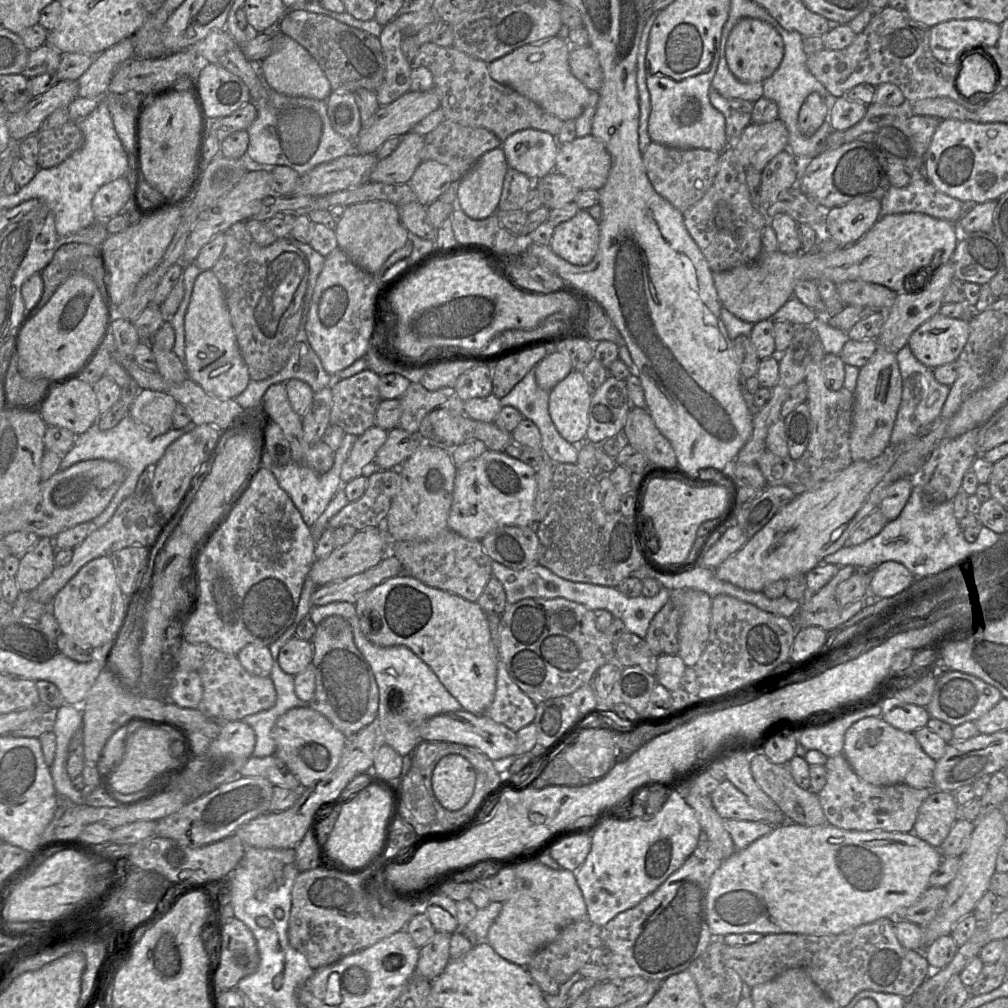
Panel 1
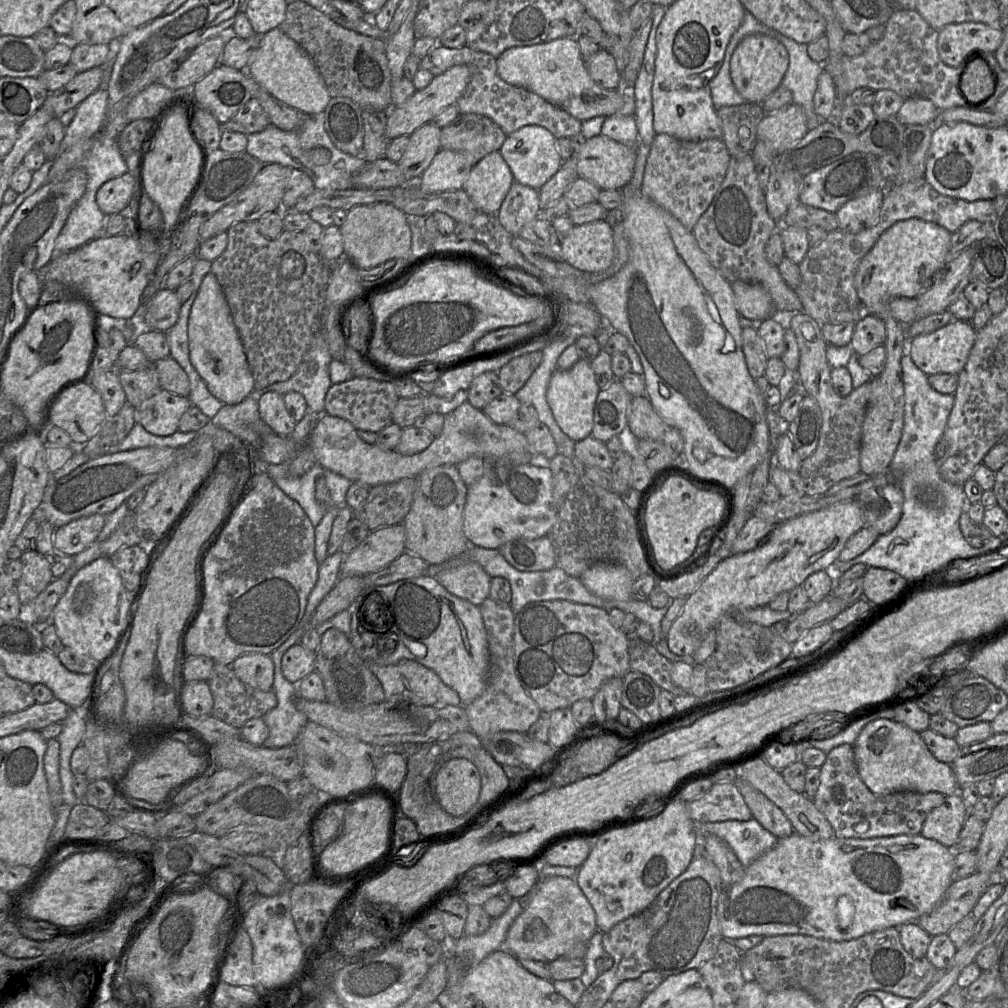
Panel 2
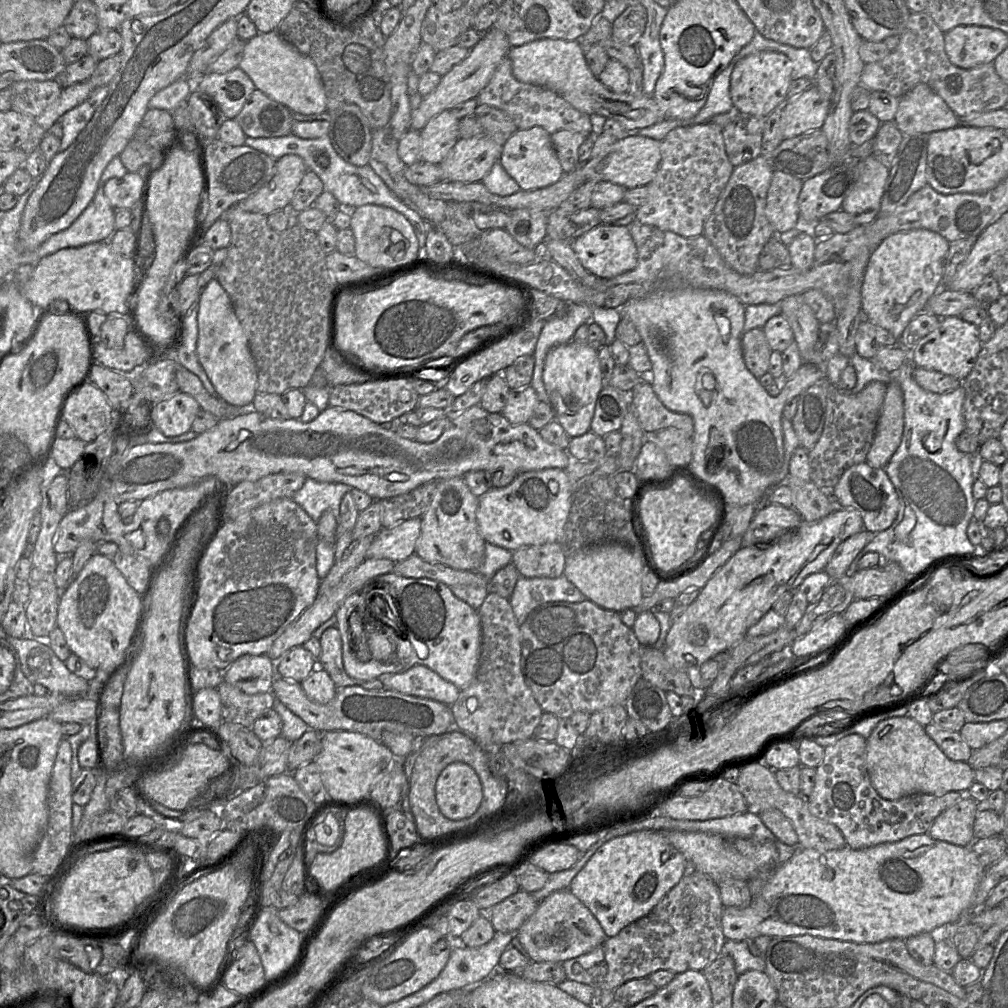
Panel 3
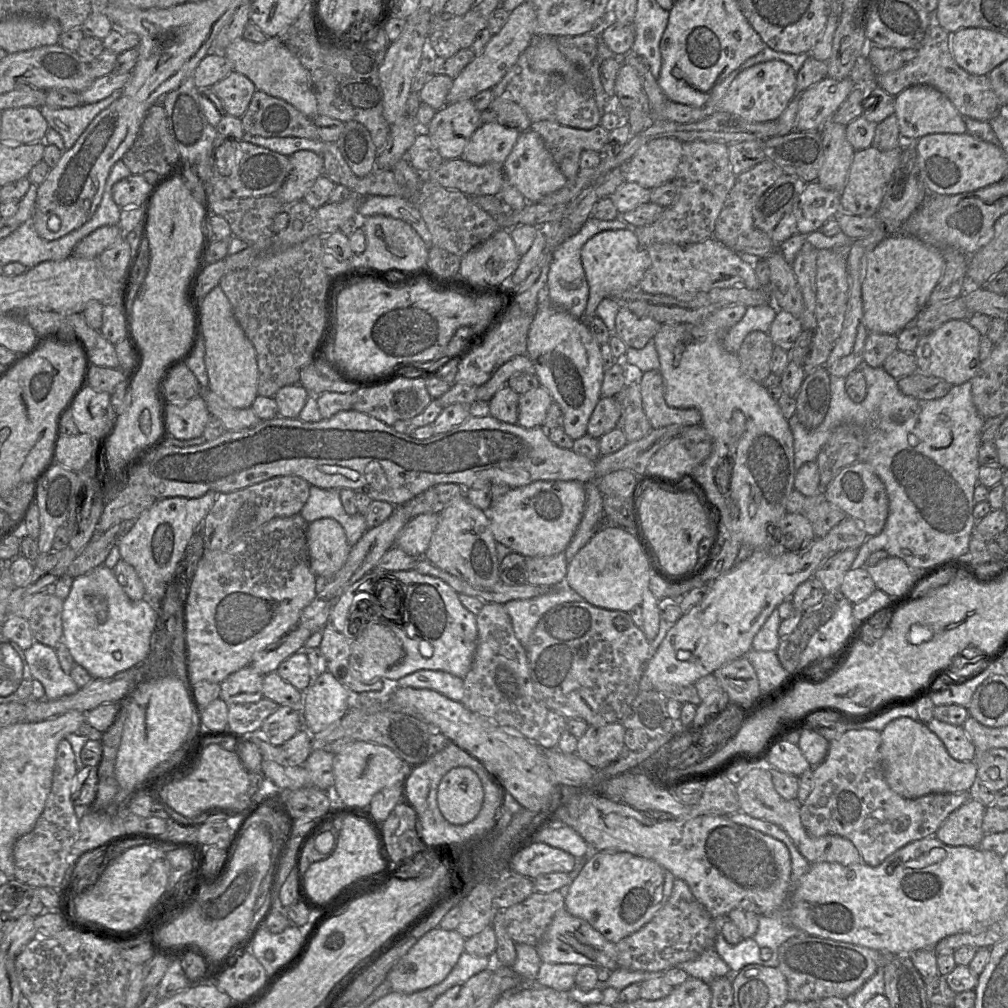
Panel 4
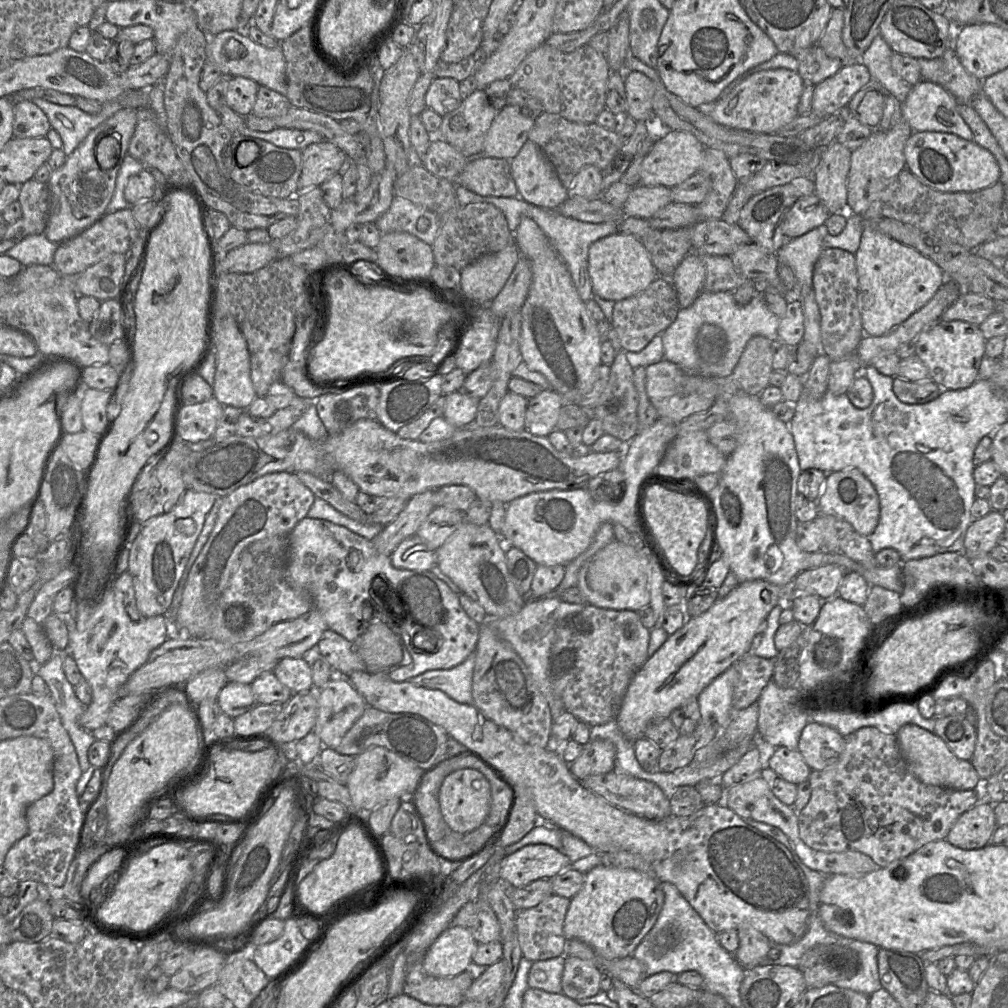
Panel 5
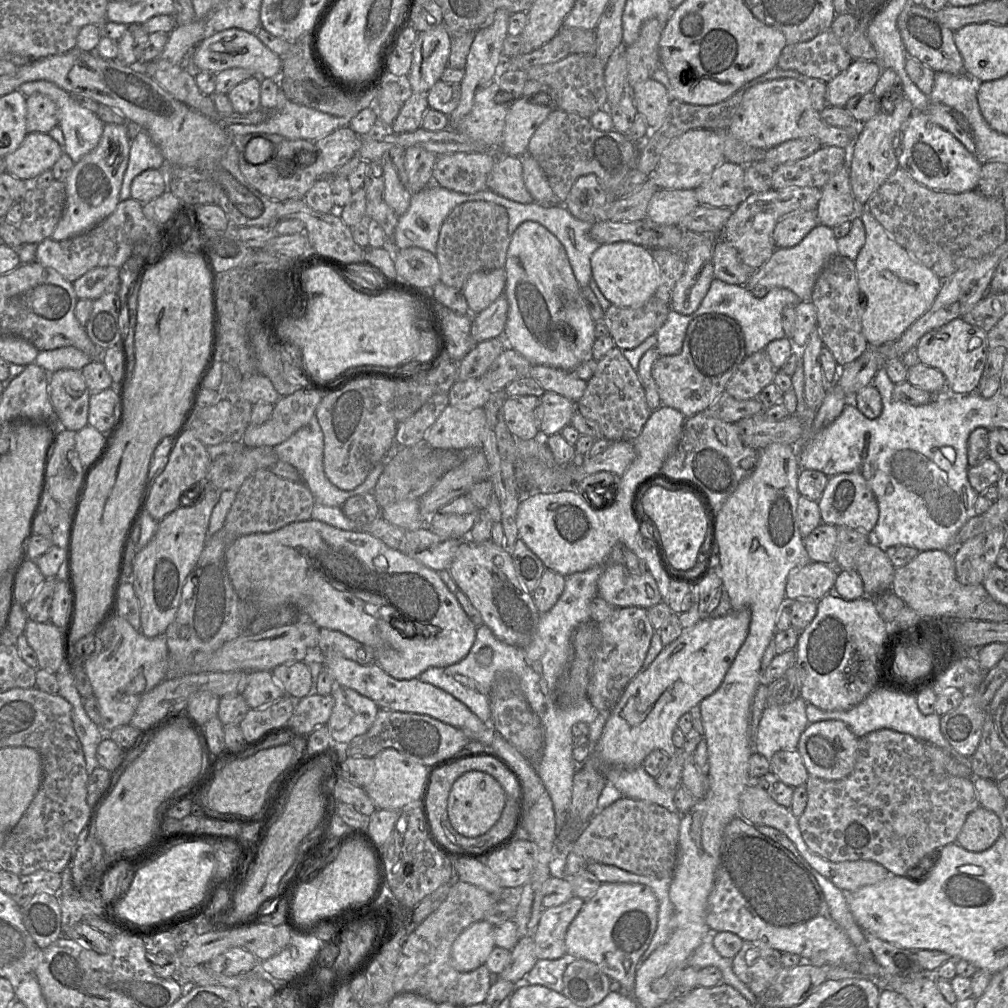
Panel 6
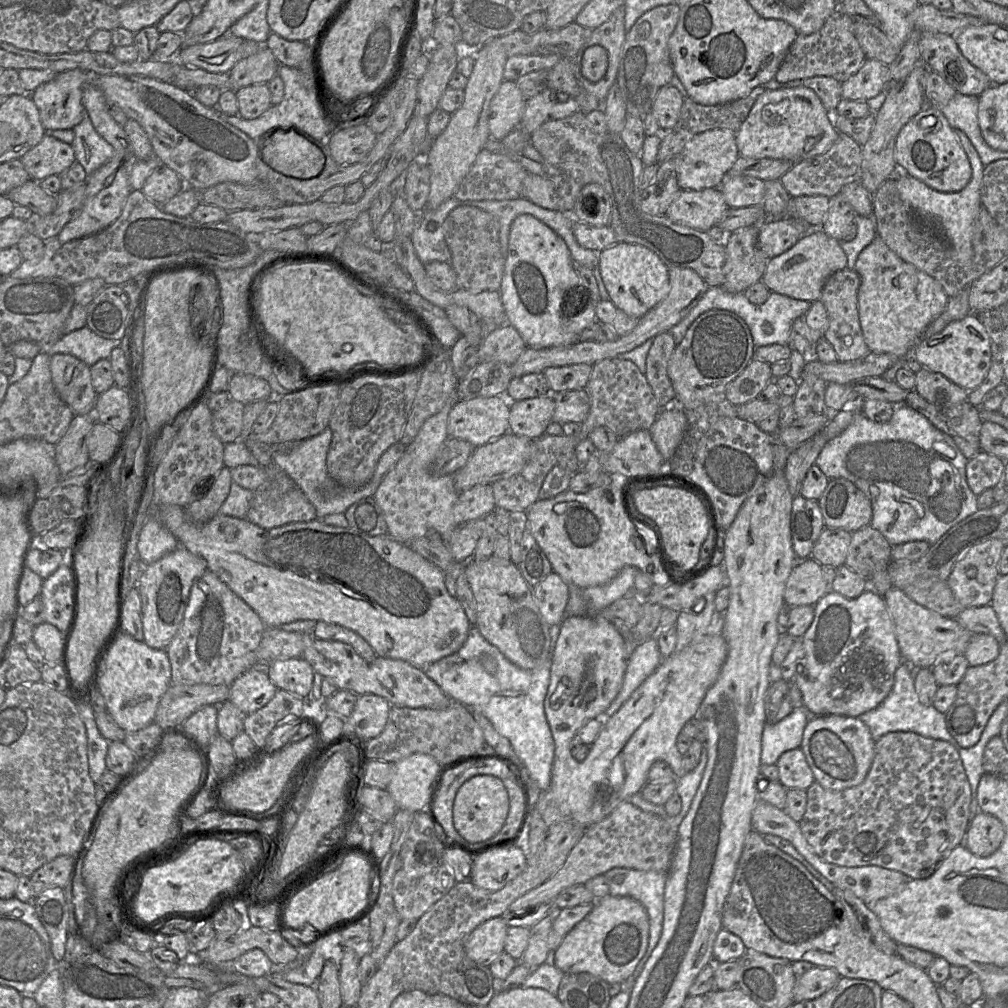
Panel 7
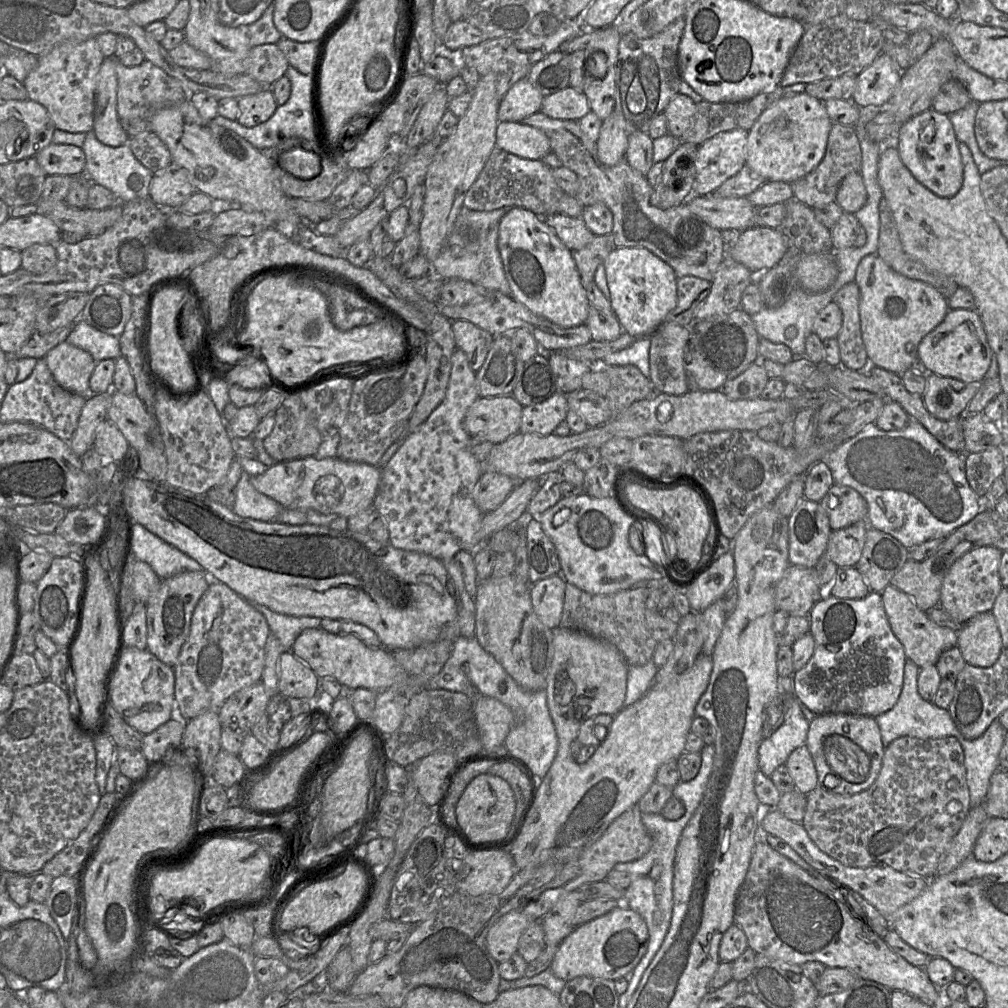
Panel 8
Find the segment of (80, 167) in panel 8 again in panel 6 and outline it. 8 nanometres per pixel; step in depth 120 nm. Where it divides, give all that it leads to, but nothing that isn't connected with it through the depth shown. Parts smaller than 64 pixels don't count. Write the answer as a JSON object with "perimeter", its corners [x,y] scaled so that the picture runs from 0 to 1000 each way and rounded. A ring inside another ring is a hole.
{"perimeter":[[[28,132],[20,145],[4,155],[6,171],[25,180],[35,180],[44,170],[52,168],[63,152],[62,146],[48,132]]]}

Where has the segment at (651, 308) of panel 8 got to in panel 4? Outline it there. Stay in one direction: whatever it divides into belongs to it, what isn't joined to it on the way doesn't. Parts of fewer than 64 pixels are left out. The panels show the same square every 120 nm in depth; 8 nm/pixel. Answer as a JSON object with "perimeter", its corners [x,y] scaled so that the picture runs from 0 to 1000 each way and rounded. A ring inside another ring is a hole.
{"perimeter":[[[626,225],[615,228],[601,228],[585,236],[576,247],[576,259],[584,283],[584,297],[581,308],[577,313],[579,320],[590,313],[594,301],[608,293],[616,291],[622,287],[633,286],[640,269],[646,262],[645,255],[641,247],[634,241],[634,238]]]}

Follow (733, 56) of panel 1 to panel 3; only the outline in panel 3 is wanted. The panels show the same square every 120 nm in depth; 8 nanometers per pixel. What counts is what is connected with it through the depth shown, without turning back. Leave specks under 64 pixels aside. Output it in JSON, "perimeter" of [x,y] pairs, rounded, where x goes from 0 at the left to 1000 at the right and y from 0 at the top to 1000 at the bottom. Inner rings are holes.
{"perimeter":[[[754,51],[733,60],[724,77],[724,94],[728,107],[735,112],[761,116],[781,100],[785,71],[785,60],[770,51]]]}

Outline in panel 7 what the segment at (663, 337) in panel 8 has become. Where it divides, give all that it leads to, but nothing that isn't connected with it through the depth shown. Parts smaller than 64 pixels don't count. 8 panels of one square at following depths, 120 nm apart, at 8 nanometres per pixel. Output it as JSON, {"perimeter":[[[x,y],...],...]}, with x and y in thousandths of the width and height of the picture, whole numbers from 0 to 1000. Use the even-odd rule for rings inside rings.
{"perimeter":[[[658,329],[648,335],[641,354],[640,374],[648,391],[657,405],[670,400],[671,391],[663,374],[662,364],[671,340],[665,329]]]}

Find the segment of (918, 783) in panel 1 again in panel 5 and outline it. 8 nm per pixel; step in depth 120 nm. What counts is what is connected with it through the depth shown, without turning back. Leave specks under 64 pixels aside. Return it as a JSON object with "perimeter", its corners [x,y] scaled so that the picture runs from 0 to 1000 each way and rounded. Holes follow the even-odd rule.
{"perimeter":[[[907,718],[895,720],[889,728],[891,739],[904,767],[916,778],[957,785],[965,784],[979,777],[972,773],[962,755],[949,752],[937,735]]]}

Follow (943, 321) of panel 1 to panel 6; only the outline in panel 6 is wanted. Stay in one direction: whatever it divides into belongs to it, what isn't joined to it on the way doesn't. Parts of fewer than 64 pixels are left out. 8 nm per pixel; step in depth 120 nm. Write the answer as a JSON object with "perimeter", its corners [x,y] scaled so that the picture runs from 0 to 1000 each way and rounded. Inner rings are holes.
{"perimeter":[[[954,315],[917,331],[909,342],[912,359],[933,368],[939,379],[940,388],[949,392],[969,388],[981,347],[978,329]]]}

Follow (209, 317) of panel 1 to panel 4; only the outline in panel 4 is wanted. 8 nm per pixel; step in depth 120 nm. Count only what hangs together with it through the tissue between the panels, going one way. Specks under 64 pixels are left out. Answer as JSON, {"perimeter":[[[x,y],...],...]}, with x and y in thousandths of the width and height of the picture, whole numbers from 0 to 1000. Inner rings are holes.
{"perimeter":[[[217,283],[199,297],[196,304],[207,386],[232,405],[249,404],[256,392],[255,351],[251,341],[236,321],[228,299]]]}

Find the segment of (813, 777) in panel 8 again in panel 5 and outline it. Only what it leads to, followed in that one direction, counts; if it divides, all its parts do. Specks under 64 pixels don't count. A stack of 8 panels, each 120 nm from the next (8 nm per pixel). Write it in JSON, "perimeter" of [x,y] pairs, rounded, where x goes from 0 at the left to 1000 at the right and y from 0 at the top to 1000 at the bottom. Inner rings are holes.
{"perimeter":[[[772,741],[768,744],[762,762],[789,779],[801,775],[806,765],[791,743],[784,744],[780,741]]]}

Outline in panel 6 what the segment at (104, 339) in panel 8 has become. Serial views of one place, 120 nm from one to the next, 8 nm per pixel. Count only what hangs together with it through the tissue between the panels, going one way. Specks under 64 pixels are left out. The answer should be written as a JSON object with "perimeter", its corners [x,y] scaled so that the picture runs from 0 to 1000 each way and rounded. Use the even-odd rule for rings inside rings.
{"perimeter":[[[72,343],[40,348],[34,360],[52,371],[60,366],[81,367],[91,354]]]}

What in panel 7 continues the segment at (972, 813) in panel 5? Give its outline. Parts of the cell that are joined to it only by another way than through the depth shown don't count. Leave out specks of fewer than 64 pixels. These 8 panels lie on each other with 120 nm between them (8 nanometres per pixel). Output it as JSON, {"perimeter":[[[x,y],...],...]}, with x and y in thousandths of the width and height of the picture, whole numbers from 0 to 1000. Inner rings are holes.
{"perimeter":[[[970,806],[961,815],[955,838],[967,849],[978,851],[991,842],[996,827],[988,811]]]}

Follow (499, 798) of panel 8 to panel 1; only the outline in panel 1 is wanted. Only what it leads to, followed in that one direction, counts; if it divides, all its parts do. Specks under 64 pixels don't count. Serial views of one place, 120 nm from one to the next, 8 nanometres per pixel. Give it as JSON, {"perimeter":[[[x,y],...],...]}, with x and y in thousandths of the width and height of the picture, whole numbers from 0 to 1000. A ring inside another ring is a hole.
{"perimeter":[[[444,748],[433,758],[429,781],[435,796],[445,805],[458,803],[467,793],[472,767],[467,757],[453,748]]]}

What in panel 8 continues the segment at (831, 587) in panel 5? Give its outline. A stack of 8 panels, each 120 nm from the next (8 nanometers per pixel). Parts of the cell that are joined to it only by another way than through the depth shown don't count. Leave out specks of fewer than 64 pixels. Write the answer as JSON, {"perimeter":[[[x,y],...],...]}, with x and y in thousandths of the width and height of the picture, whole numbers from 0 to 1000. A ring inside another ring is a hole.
{"perimeter":[[[783,561],[769,582],[770,604],[783,610],[802,611],[809,598],[813,595],[813,581],[808,563]]]}

